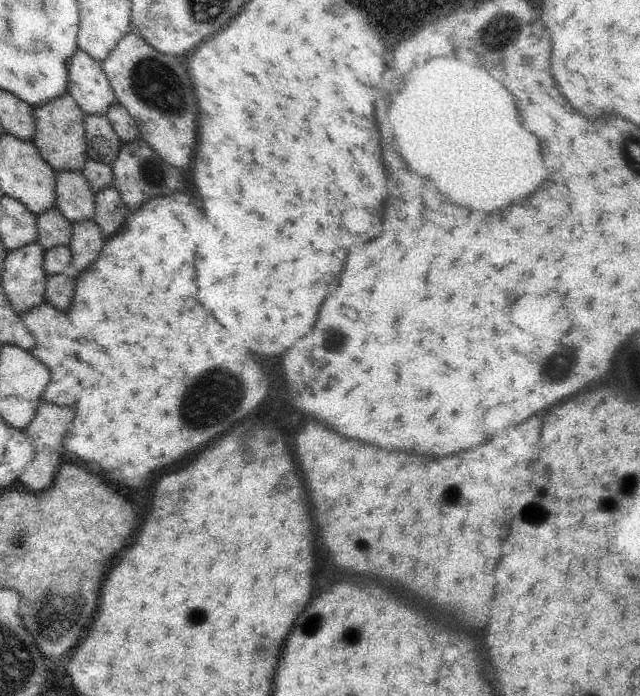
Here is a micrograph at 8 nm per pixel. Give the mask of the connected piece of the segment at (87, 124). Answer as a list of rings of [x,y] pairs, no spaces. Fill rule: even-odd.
[[[84,113],[84,132],[88,157],[104,164],[114,164],[120,150],[121,138],[112,130],[106,115]]]

